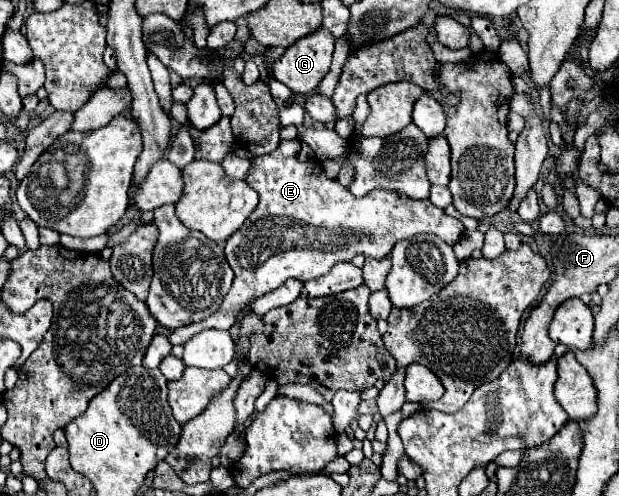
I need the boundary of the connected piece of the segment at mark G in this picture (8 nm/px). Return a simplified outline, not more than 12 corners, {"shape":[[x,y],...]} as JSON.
{"shape":[[327,28],[297,40],[275,62],[295,96],[315,94],[331,68]]}

